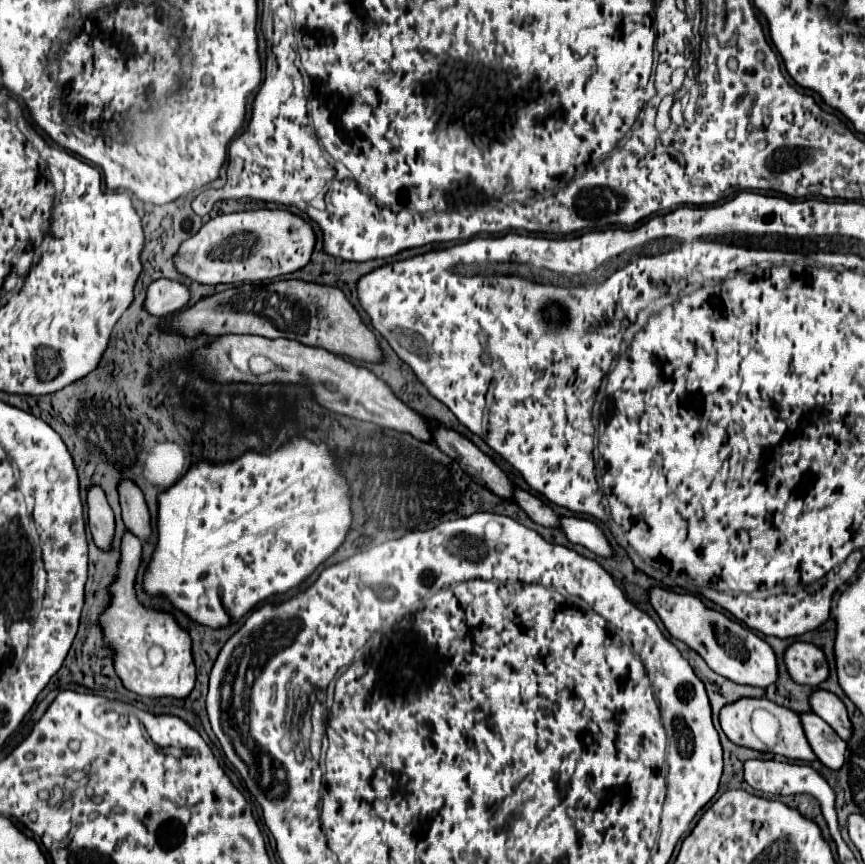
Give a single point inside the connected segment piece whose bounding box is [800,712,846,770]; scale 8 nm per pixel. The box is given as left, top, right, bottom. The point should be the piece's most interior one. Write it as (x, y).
(827, 745)

